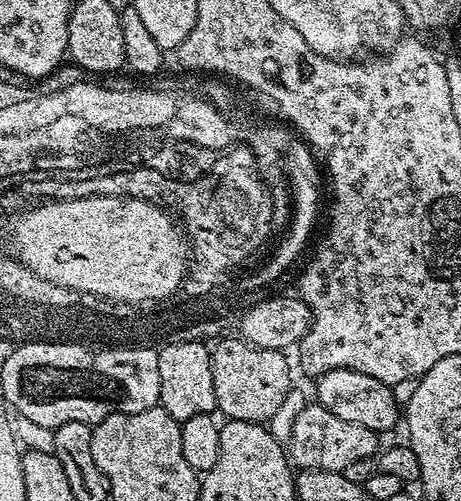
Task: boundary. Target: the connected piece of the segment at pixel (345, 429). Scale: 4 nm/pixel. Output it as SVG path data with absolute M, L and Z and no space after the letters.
M316 404L305 406L293 418L289 426L289 442L287 441L287 457L298 471L302 470L336 470L343 472L347 464L360 458L373 458L378 453L378 431L363 428L363 424L351 424L347 420L339 420L335 412L327 412L327 408Z

